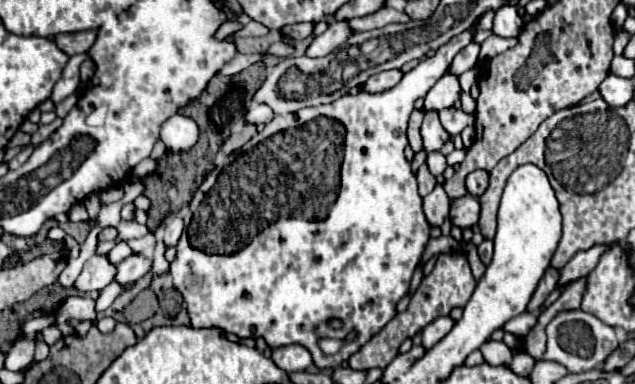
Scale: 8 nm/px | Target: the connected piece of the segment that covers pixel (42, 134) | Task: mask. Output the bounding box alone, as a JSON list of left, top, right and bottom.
[31,118,61,144]

